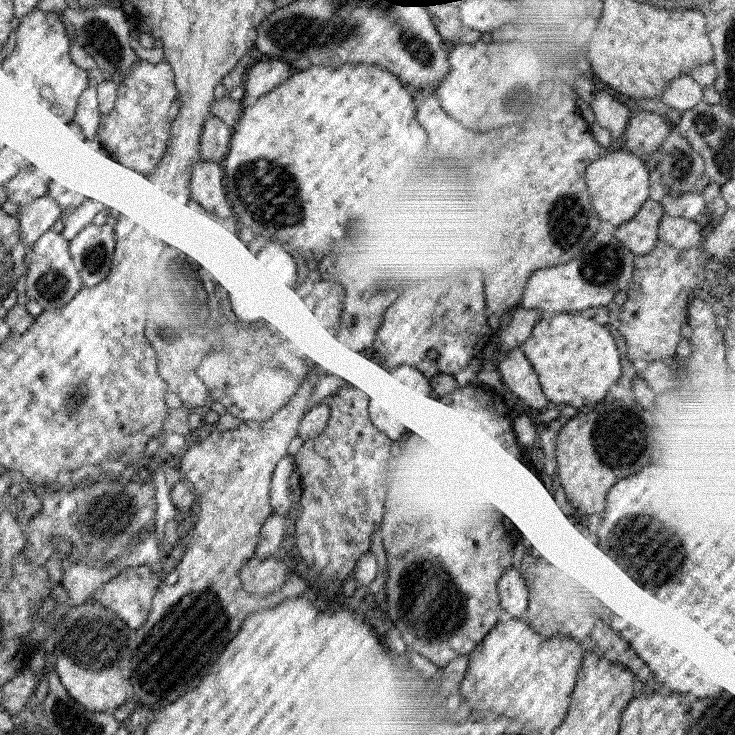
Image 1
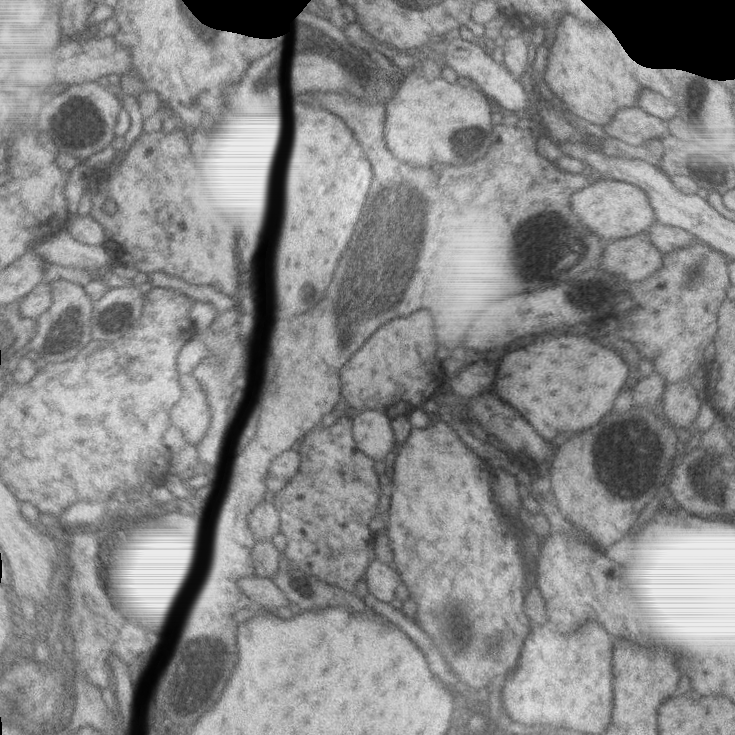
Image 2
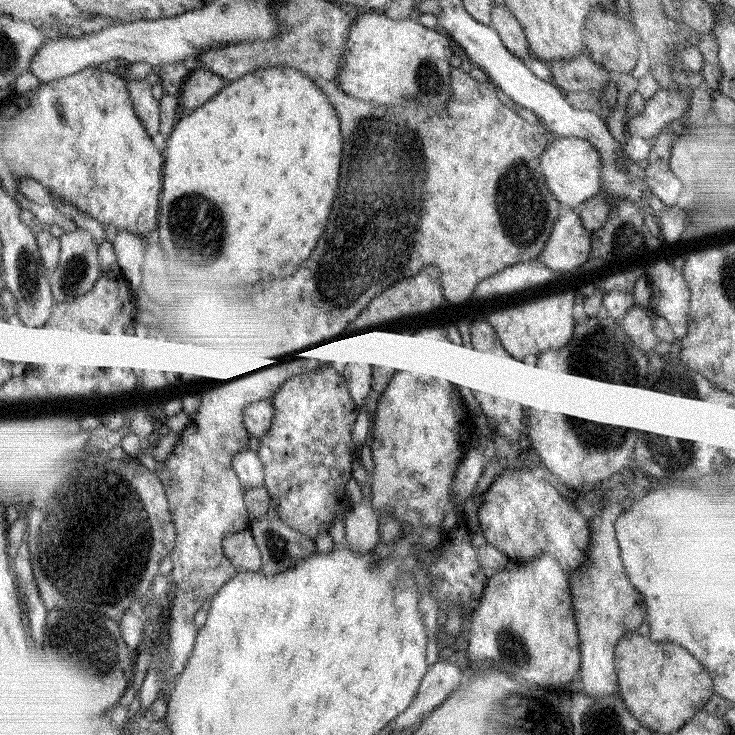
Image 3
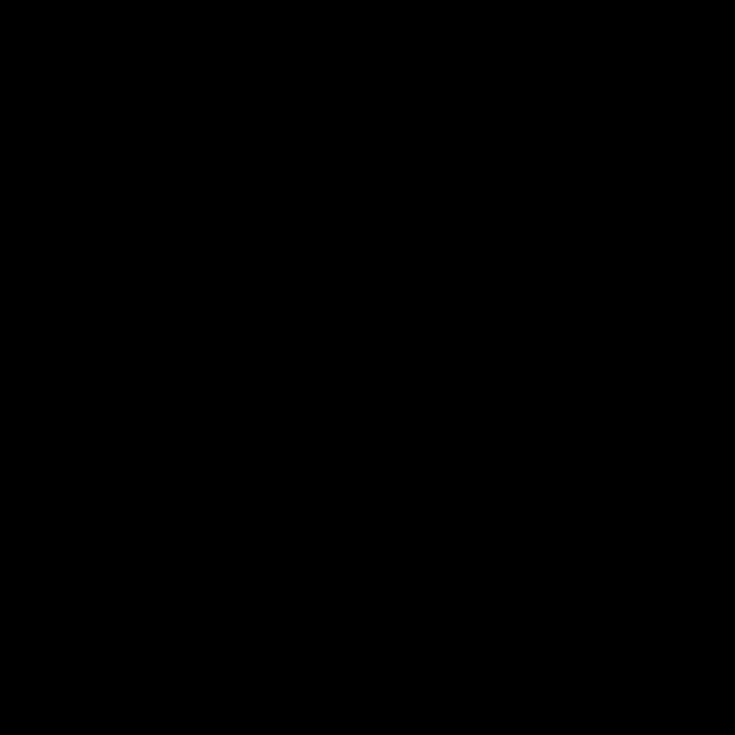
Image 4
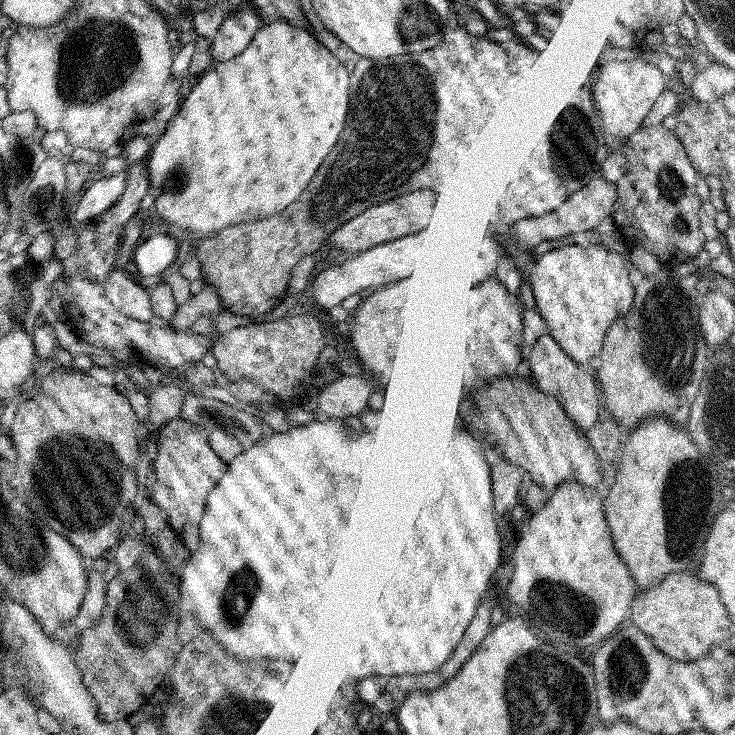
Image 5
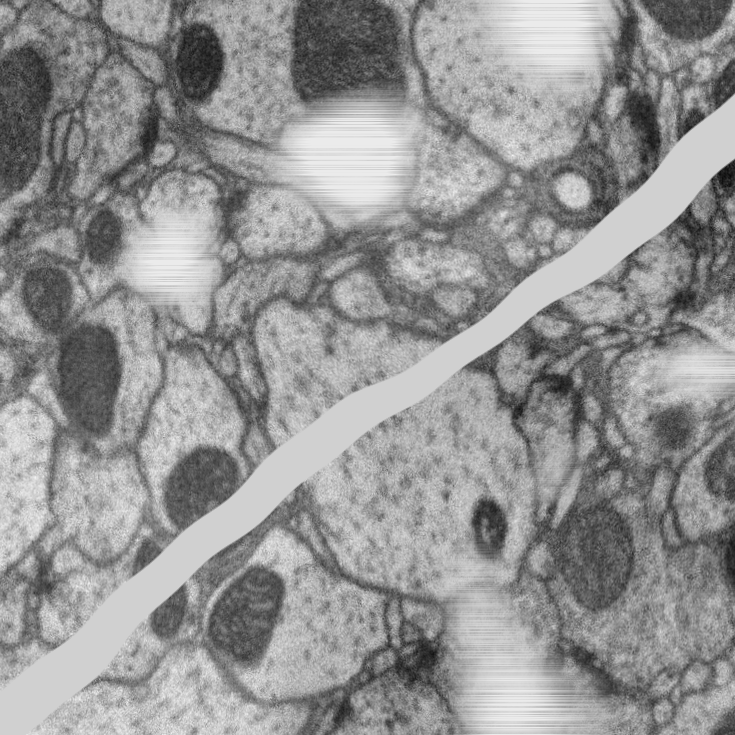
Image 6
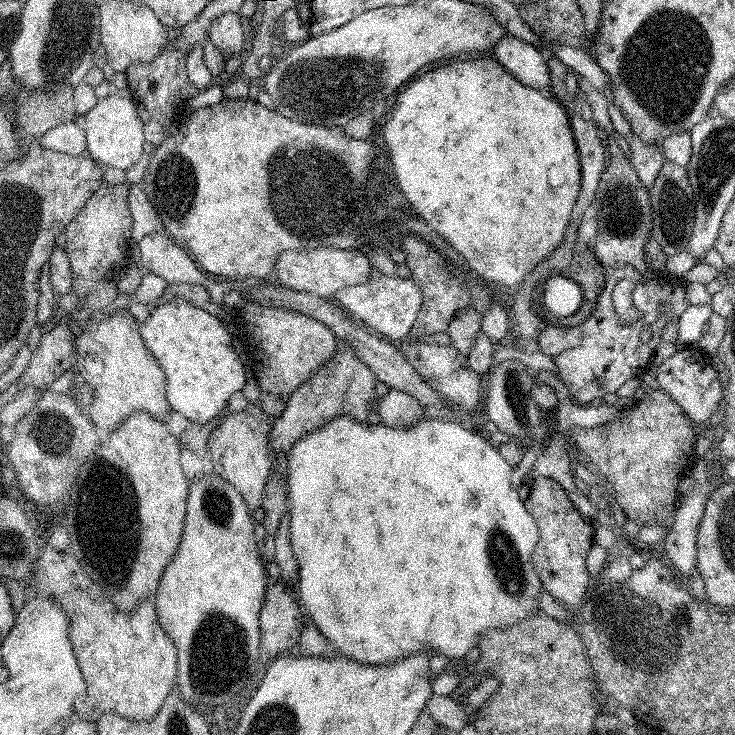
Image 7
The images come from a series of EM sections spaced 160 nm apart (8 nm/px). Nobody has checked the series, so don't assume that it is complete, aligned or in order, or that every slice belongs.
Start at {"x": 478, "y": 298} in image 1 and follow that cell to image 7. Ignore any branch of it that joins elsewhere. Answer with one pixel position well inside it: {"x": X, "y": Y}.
{"x": 322, "y": 272}

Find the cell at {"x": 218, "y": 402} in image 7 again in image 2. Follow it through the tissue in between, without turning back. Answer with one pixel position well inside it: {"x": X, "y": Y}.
{"x": 567, "y": 387}

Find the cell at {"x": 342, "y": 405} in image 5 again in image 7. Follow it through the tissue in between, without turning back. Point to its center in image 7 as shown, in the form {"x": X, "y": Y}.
{"x": 398, "y": 410}

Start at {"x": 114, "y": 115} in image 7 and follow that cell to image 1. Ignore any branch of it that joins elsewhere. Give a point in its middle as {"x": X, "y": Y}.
{"x": 618, "y": 183}

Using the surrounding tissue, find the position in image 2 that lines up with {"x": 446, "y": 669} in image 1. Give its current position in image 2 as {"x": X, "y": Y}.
{"x": 477, "y": 697}

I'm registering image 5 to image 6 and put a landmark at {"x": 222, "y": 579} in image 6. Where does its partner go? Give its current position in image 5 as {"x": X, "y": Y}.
{"x": 574, "y": 646}

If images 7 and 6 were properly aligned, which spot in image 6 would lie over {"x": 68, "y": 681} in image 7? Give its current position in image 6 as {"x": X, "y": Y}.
{"x": 31, "y": 489}

